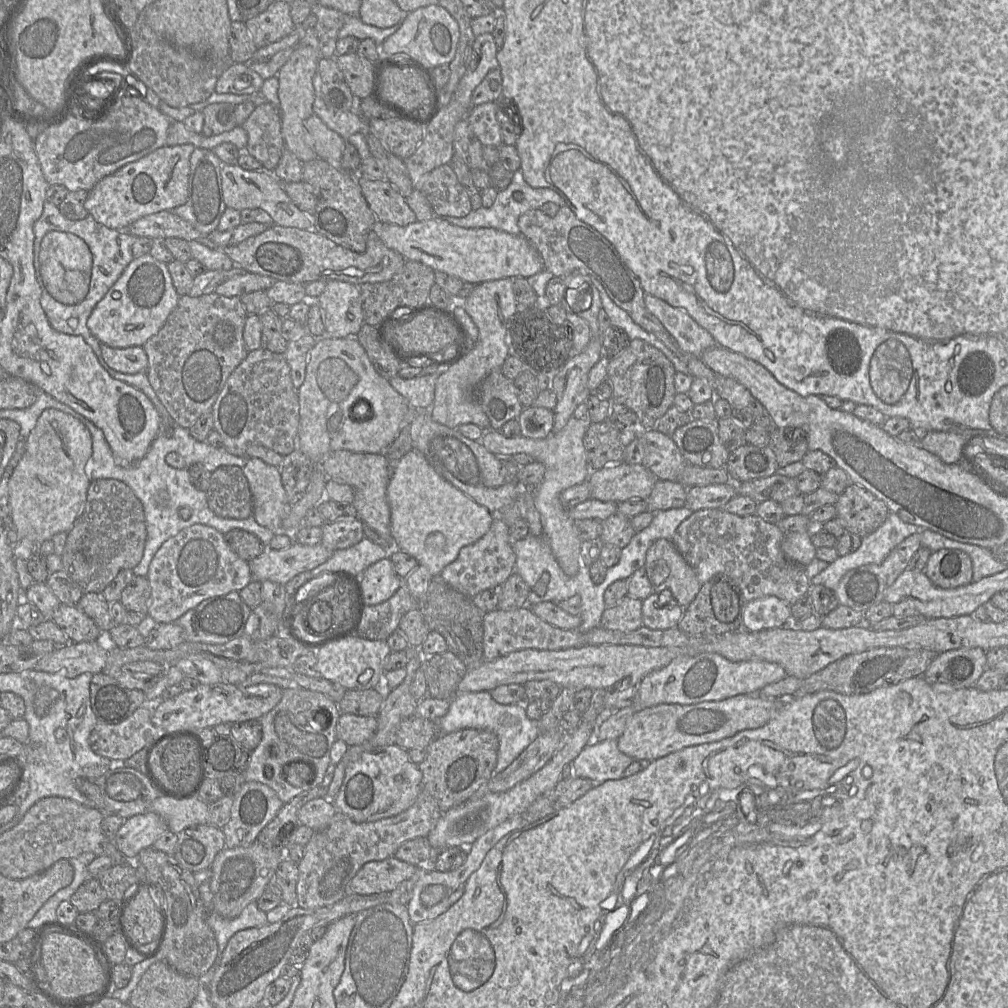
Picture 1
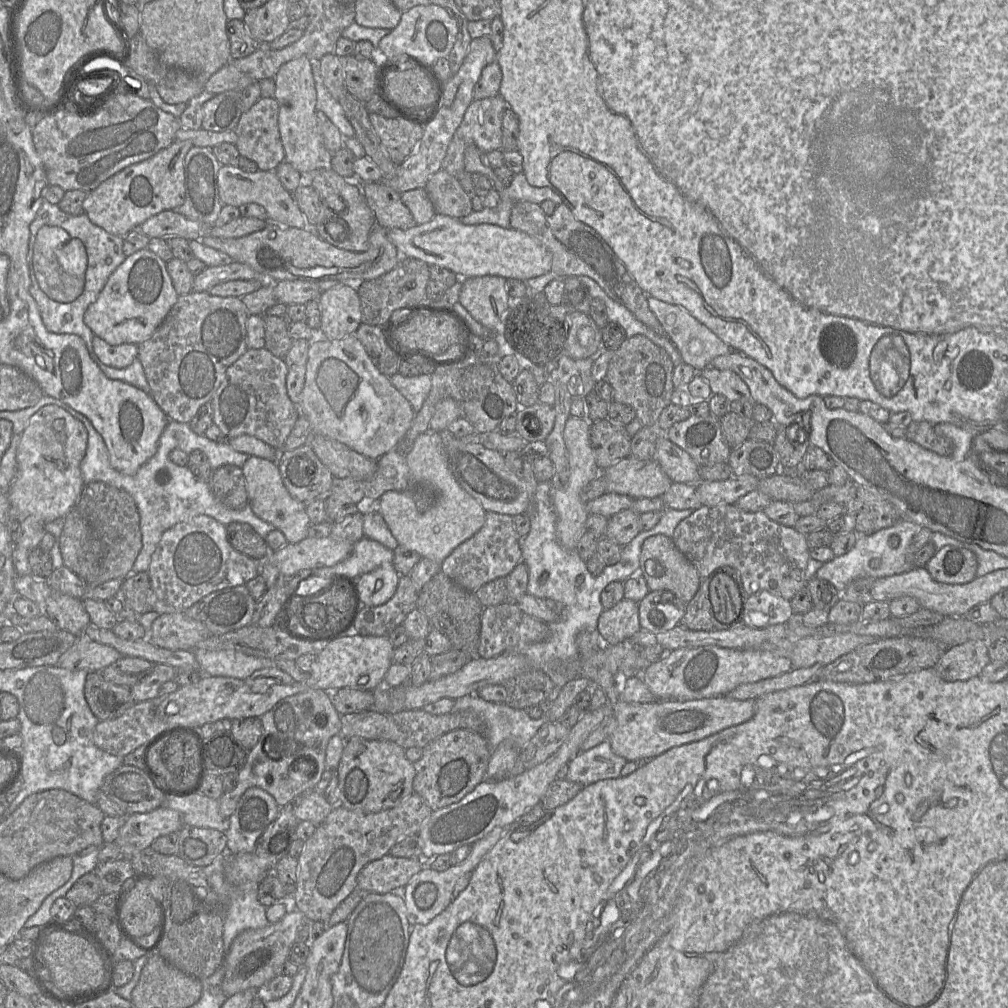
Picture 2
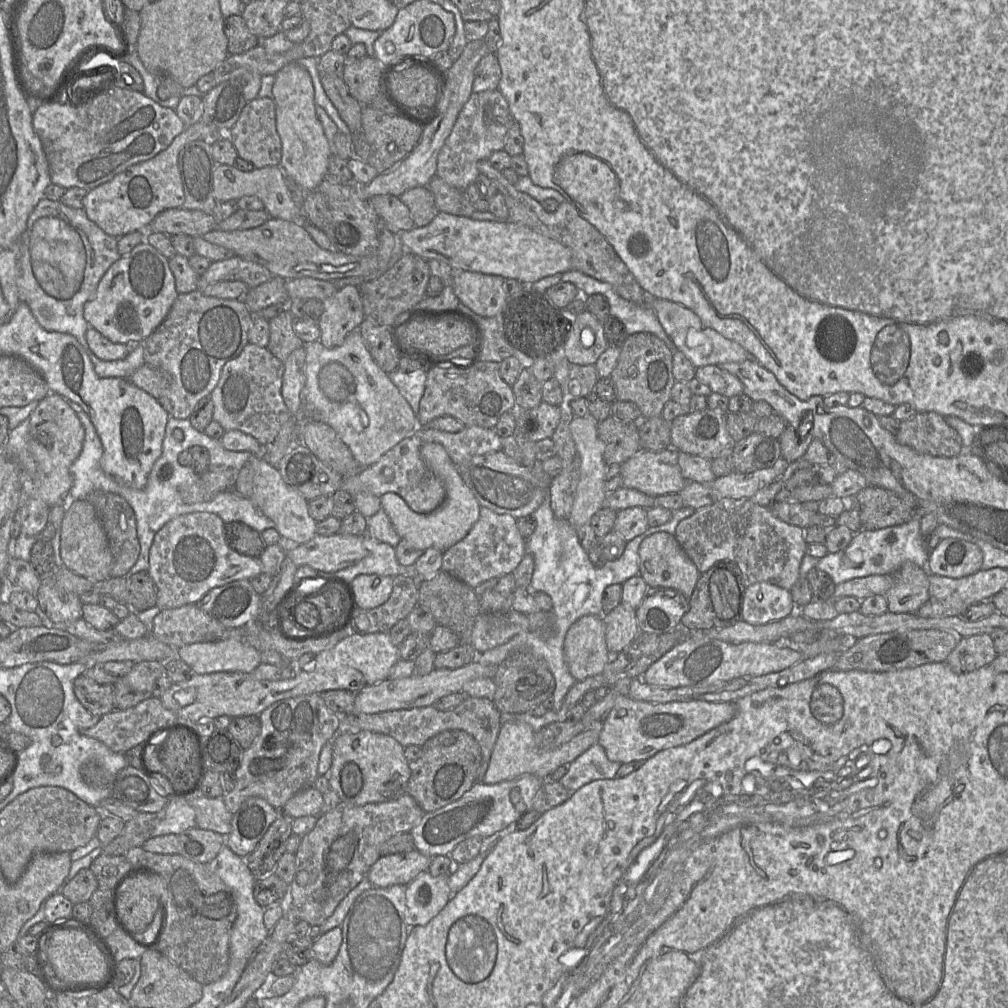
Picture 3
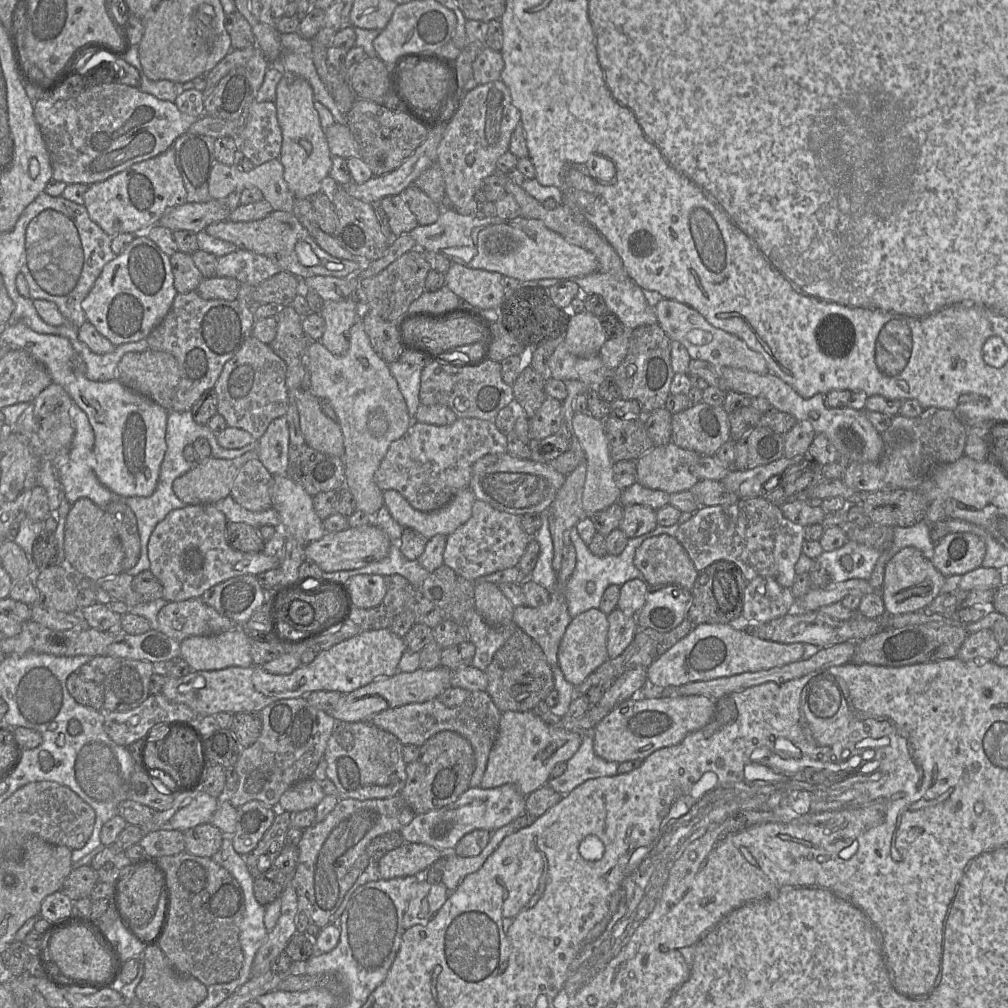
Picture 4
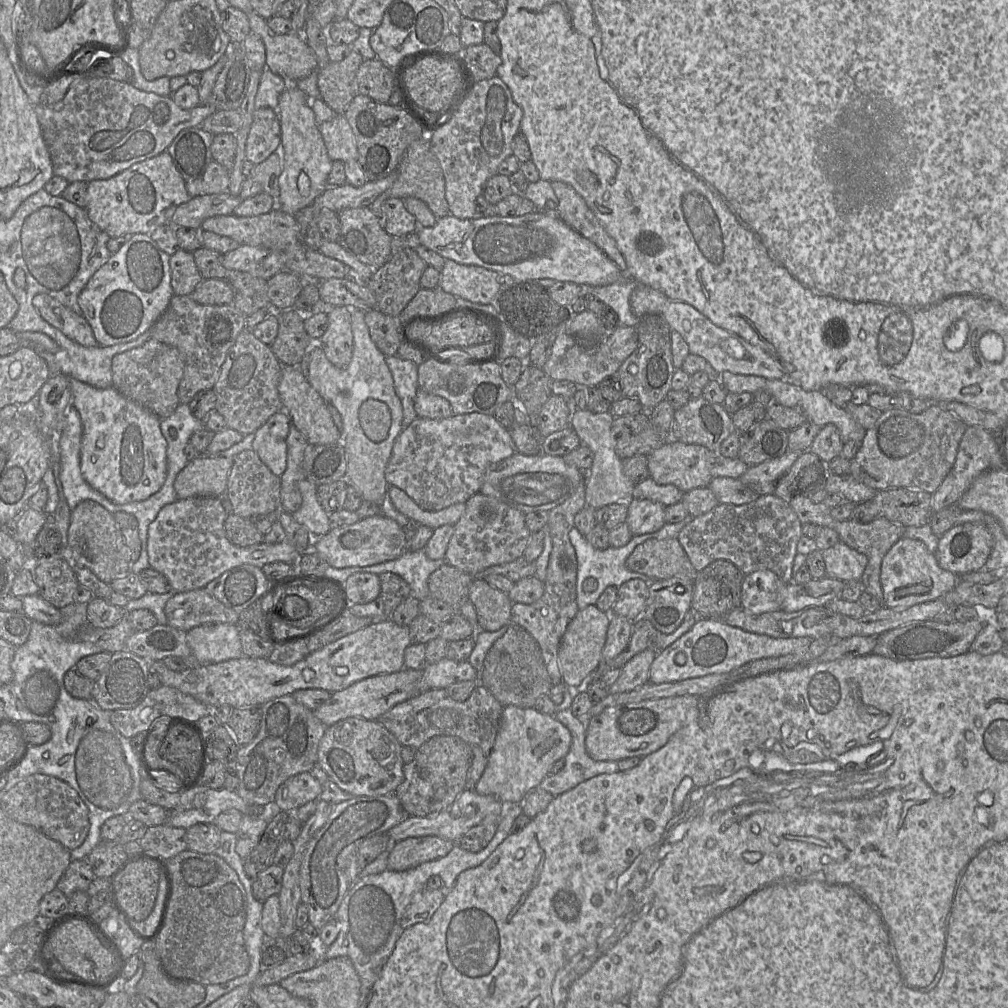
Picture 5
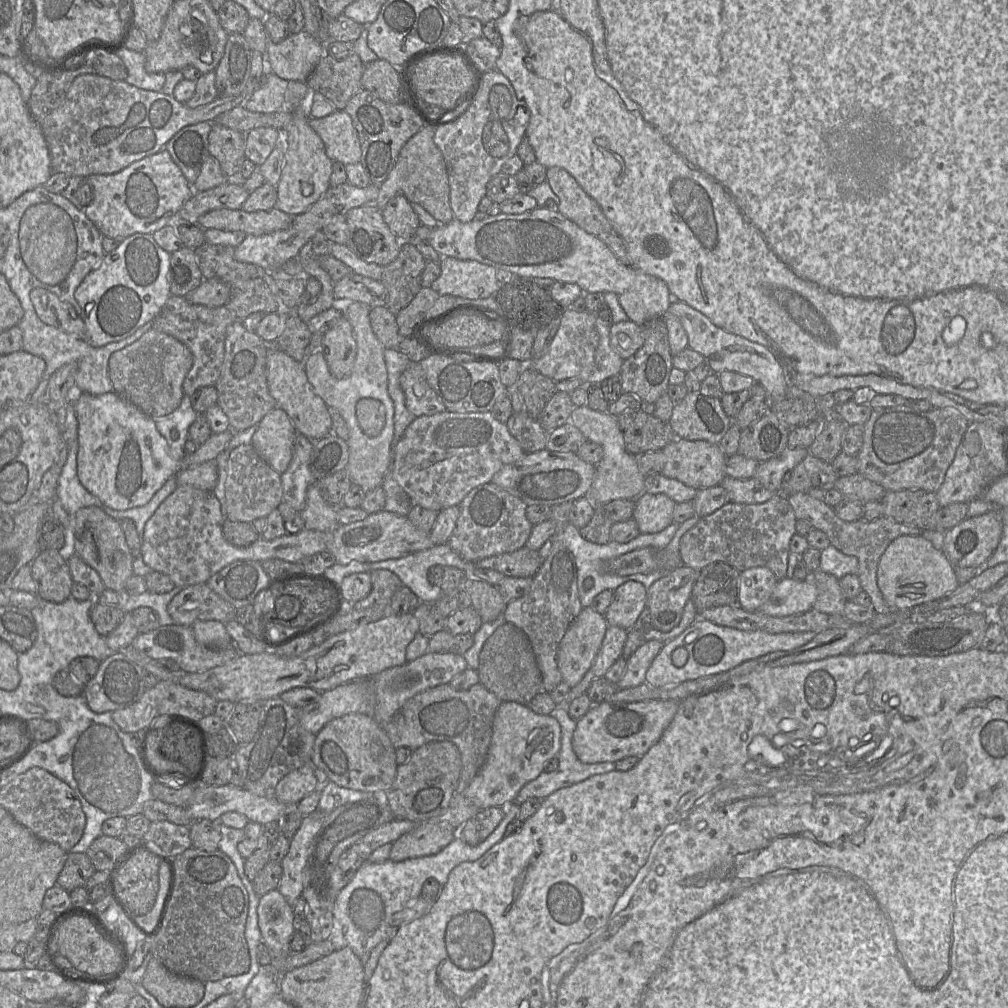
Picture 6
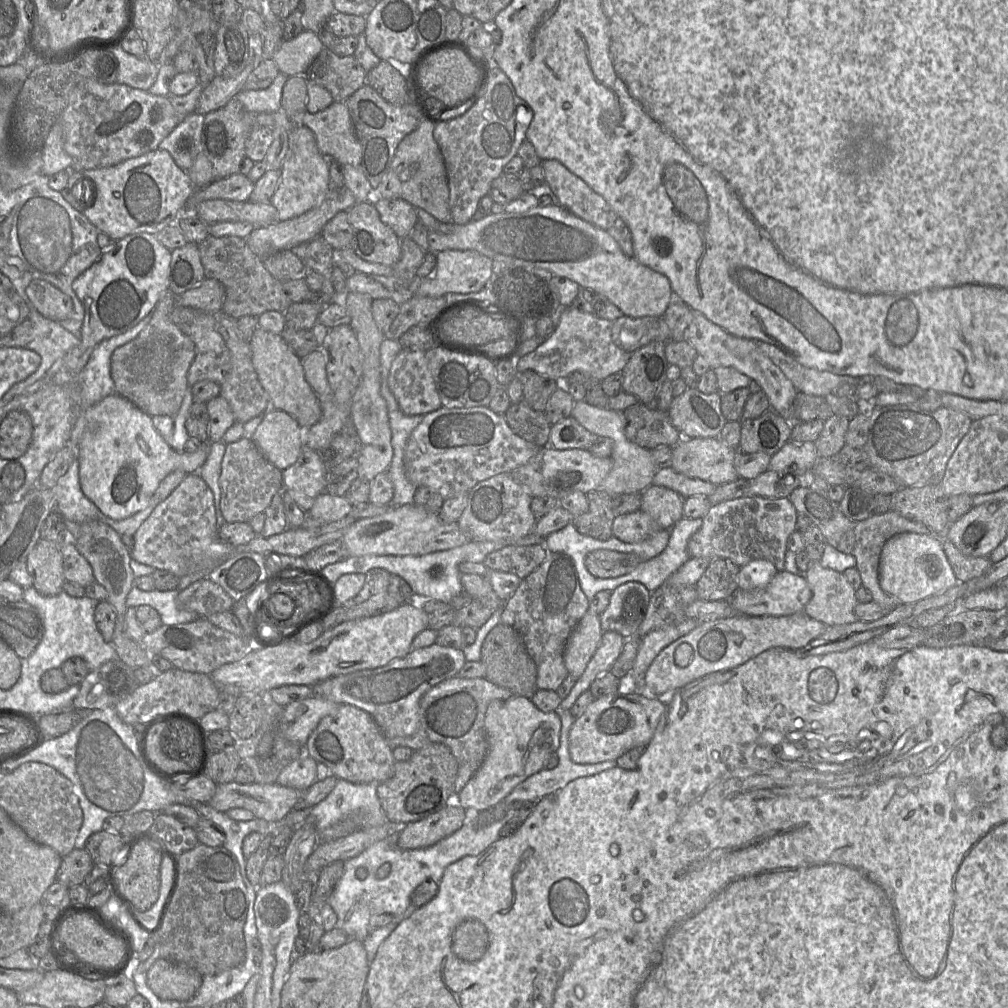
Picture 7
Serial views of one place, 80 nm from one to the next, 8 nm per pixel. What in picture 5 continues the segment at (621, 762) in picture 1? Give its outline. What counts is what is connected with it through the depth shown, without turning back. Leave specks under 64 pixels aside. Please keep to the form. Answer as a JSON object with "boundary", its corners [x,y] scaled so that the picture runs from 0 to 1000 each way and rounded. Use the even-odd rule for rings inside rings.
{"boundary":[[[565,703],[553,706],[550,710],[565,725],[567,737],[564,746],[559,753],[559,762],[550,769],[543,769],[533,782],[552,791],[585,772],[613,765],[612,756],[590,755],[582,748],[580,741],[581,715],[579,713],[568,710]]]}

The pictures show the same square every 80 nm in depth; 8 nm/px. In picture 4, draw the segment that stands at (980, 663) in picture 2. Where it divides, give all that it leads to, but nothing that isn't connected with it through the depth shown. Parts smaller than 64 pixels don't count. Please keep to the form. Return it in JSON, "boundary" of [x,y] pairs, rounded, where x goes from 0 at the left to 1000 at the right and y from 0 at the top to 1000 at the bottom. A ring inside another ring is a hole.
{"boundary":[[[974,624],[959,631],[948,653],[954,656],[986,656],[992,644],[985,627],[982,624]]]}

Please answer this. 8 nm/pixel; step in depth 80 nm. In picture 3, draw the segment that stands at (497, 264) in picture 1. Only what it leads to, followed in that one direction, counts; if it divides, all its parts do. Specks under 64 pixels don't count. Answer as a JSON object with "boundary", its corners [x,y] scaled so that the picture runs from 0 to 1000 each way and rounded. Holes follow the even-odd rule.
{"boundary":[[[436,209],[425,223],[412,224],[393,234],[404,250],[423,258],[438,258],[451,269],[476,270],[530,281],[566,268],[564,246],[521,223],[506,219],[475,219]]]}

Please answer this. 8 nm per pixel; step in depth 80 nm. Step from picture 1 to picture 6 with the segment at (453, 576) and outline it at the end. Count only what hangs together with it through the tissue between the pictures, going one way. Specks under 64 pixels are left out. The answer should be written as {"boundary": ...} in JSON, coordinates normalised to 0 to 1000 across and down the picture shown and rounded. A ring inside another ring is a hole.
{"boundary":[[[488,478],[467,486],[455,500],[455,513],[443,540],[464,558],[473,557],[522,542],[529,521],[522,514],[522,501]]]}

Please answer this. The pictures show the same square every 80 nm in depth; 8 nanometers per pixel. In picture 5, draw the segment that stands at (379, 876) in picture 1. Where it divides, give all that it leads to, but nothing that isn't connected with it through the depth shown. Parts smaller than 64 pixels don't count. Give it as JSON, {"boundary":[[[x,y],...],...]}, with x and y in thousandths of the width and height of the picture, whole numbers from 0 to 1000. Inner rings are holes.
{"boundary":[[[434,829],[407,830],[393,835],[385,849],[385,862],[402,864],[442,849],[451,836]]]}

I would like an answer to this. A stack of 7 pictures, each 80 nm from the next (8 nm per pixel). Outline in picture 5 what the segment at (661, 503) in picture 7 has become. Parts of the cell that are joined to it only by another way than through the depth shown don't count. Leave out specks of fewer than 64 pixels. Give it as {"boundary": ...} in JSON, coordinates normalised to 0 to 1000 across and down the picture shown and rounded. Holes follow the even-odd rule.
{"boundary":[[[625,494],[622,501],[623,510],[620,519],[628,532],[651,528],[661,520],[661,503],[656,499]]]}

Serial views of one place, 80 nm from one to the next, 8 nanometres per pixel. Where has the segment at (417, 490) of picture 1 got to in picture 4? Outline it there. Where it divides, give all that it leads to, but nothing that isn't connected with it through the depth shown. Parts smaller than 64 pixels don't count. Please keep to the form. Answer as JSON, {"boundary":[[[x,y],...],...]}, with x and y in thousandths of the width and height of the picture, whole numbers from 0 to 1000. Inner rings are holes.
{"boundary":[[[460,484],[438,504],[418,508],[411,505],[395,487],[380,487],[380,497],[389,514],[400,525],[409,525],[425,536],[435,530],[444,533],[461,520],[467,513],[471,496],[466,484]]]}

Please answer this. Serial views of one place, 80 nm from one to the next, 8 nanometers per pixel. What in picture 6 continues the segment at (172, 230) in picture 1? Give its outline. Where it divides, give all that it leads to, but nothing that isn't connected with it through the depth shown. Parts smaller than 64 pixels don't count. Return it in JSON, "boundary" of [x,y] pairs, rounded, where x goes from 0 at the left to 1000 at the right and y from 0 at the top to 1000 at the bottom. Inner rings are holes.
{"boundary":[[[228,181],[212,187],[193,190],[177,209],[177,215],[188,221],[196,221],[201,212],[220,206],[239,207],[248,190],[241,181]]]}

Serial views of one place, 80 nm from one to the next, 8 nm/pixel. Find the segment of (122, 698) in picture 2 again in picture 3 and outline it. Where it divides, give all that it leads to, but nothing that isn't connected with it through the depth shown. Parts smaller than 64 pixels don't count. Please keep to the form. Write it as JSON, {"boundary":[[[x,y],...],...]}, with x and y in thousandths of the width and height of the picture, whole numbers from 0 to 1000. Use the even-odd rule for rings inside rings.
{"boundary":[[[79,670],[72,679],[79,697],[90,708],[101,711],[114,704],[112,680],[103,680]]]}

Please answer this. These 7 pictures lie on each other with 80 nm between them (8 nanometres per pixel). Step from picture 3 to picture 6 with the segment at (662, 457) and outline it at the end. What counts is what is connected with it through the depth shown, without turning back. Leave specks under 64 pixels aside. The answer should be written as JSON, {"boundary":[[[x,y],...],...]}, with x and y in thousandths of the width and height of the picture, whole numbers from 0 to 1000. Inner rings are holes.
{"boundary":[[[670,435],[656,447],[660,453],[656,470],[690,486],[712,482],[720,473],[721,452],[711,440]]]}

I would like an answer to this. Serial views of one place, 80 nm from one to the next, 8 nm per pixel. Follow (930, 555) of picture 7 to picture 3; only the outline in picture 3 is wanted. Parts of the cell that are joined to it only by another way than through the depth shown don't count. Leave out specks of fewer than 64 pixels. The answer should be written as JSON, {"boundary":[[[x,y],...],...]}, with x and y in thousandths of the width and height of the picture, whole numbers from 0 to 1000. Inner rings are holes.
{"boundary":[[[898,558],[886,569],[887,578],[878,592],[881,607],[894,609],[909,608],[923,594],[922,567],[920,563]]]}

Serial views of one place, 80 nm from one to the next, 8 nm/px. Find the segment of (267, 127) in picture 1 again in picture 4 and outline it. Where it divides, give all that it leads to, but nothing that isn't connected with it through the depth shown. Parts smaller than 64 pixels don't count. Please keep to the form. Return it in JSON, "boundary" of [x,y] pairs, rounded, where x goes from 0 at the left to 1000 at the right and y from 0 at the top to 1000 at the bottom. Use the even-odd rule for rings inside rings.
{"boundary":[[[250,100],[241,128],[235,132],[235,147],[252,165],[275,158],[279,153],[280,129],[273,101]]]}

